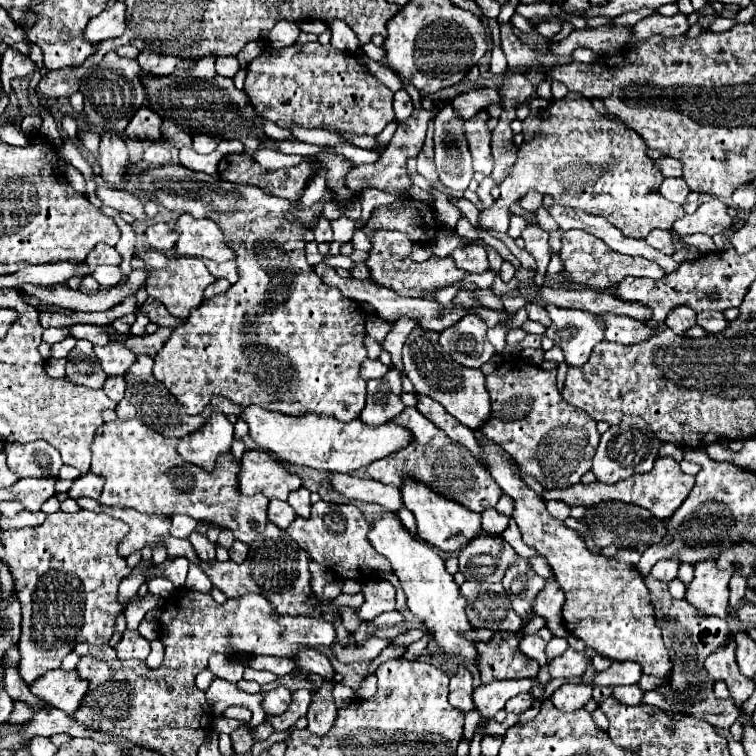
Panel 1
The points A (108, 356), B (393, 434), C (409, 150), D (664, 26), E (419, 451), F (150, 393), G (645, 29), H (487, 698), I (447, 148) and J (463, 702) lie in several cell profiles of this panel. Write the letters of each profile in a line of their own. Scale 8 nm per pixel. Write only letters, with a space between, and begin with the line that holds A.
A
B
C
D G
E
F
H
I
J

